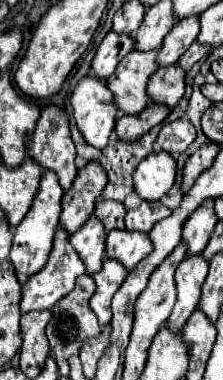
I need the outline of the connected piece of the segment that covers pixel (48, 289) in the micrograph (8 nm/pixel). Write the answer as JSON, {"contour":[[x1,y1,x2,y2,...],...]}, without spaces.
{"contour":[[62,228,56,230,56,236,54,236,54,246,52,246,52,252,50,252,50,258,48,258,48,264,38,272,34,274,32,280,28,280,24,286,22,286,22,302,20,302,20,310,26,314,26,312,32,312,32,310,50,310,58,300,62,300,62,296,70,294,74,290,74,282,80,274,84,274,84,264,80,260,80,256,76,254,76,250,72,248,72,244,68,242,68,234,62,232]]}

